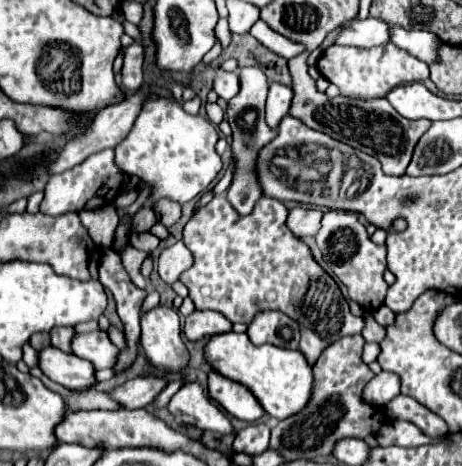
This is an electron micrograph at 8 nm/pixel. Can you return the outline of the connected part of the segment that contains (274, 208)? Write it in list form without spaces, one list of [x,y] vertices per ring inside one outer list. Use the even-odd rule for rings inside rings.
[[[224,195],[214,197],[206,207],[198,207],[184,227],[184,245],[192,251],[194,265],[180,275],[180,281],[188,287],[188,297],[194,301],[196,309],[220,311],[232,323],[248,325],[256,317],[256,313],[262,311],[280,311],[290,317],[292,307],[292,317],[298,321],[302,329],[300,351],[308,359],[308,365],[314,365],[320,353],[330,343],[338,341],[340,337],[360,333],[364,329],[364,319],[354,317],[350,313],[348,301],[342,295],[338,295],[336,281],[318,265],[310,247],[286,227],[286,217],[286,205],[272,197],[258,199],[254,211],[246,217],[238,215]]]

